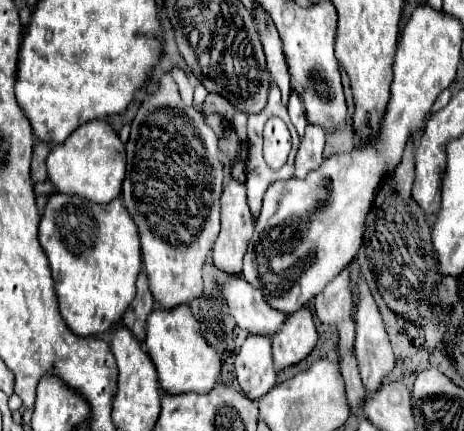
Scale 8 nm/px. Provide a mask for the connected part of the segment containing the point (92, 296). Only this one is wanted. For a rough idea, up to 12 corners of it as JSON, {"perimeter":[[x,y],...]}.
{"perimeter":[[53,193],[39,223],[79,337],[135,299],[141,243],[121,199]]}

